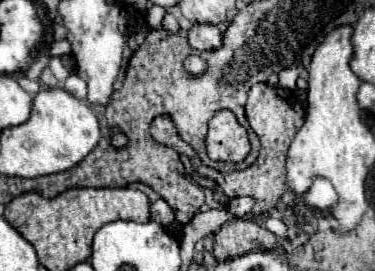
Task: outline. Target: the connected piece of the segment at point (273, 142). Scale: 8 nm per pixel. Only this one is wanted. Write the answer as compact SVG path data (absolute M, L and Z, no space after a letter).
M254 84L248 92L248 102L244 106L246 110L246 120L250 124L250 128L258 134L260 138L260 154L258 158L250 168L246 170L232 170L232 172L220 172L220 170L214 170L214 168L208 168L202 164L200 156L196 154L196 150L192 146L188 146L186 142L182 142L176 132L174 123L169 116L159 116L155 118L150 124L150 134L156 142L166 144L176 148L180 154L186 154L194 166L194 170L204 176L204 178L210 178L214 180L224 192L228 198L236 198L236 196L252 196L256 200L254 204L254 214L266 214L272 206L276 206L276 202L280 200L282 192L284 192L284 178L286 178L286 170L284 170L284 162L286 162L286 152L296 136L296 132L302 128L304 124L304 108L300 102L294 102L294 98L290 96L290 102L288 98L284 98L282 90L276 88L276 86L270 86L270 84Z

